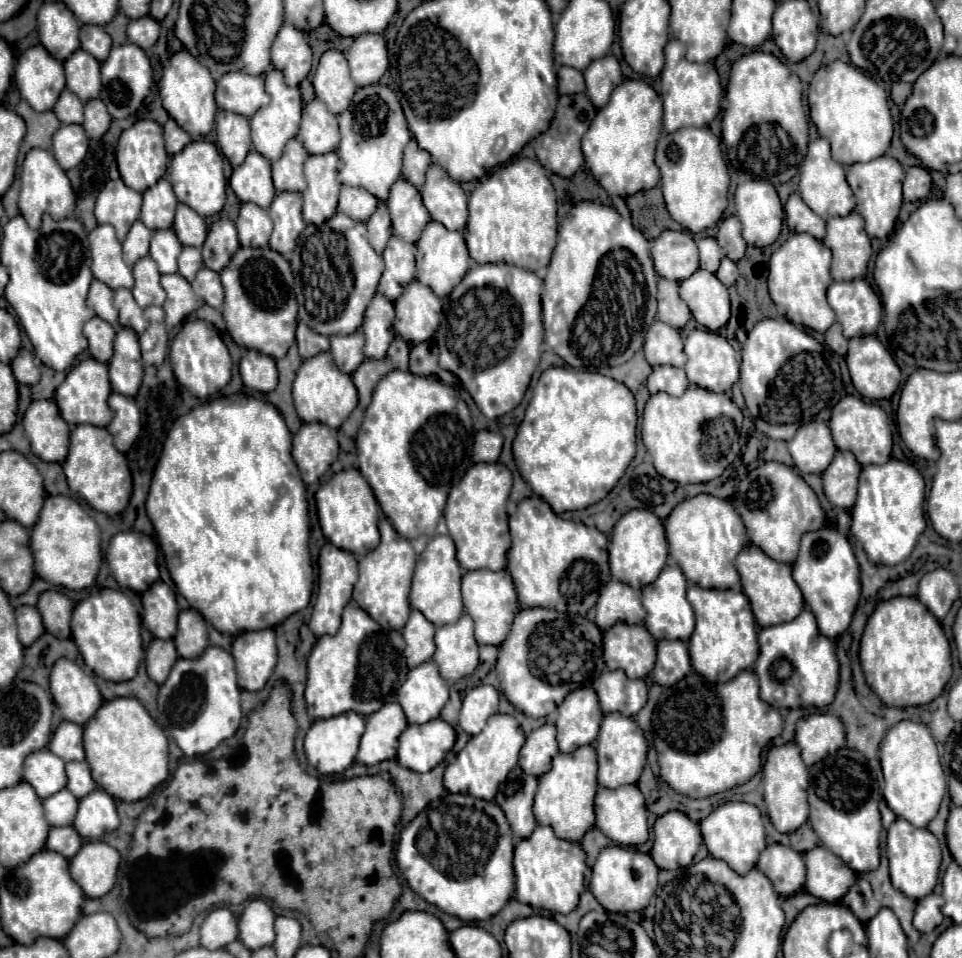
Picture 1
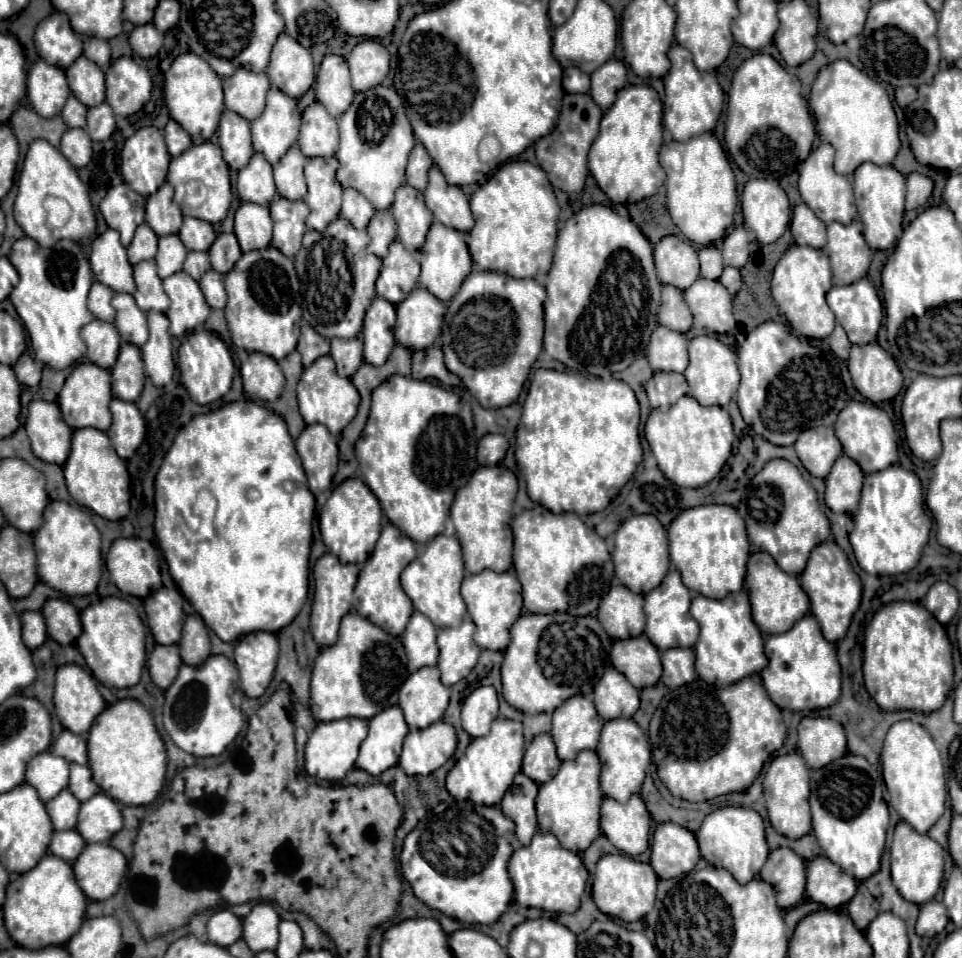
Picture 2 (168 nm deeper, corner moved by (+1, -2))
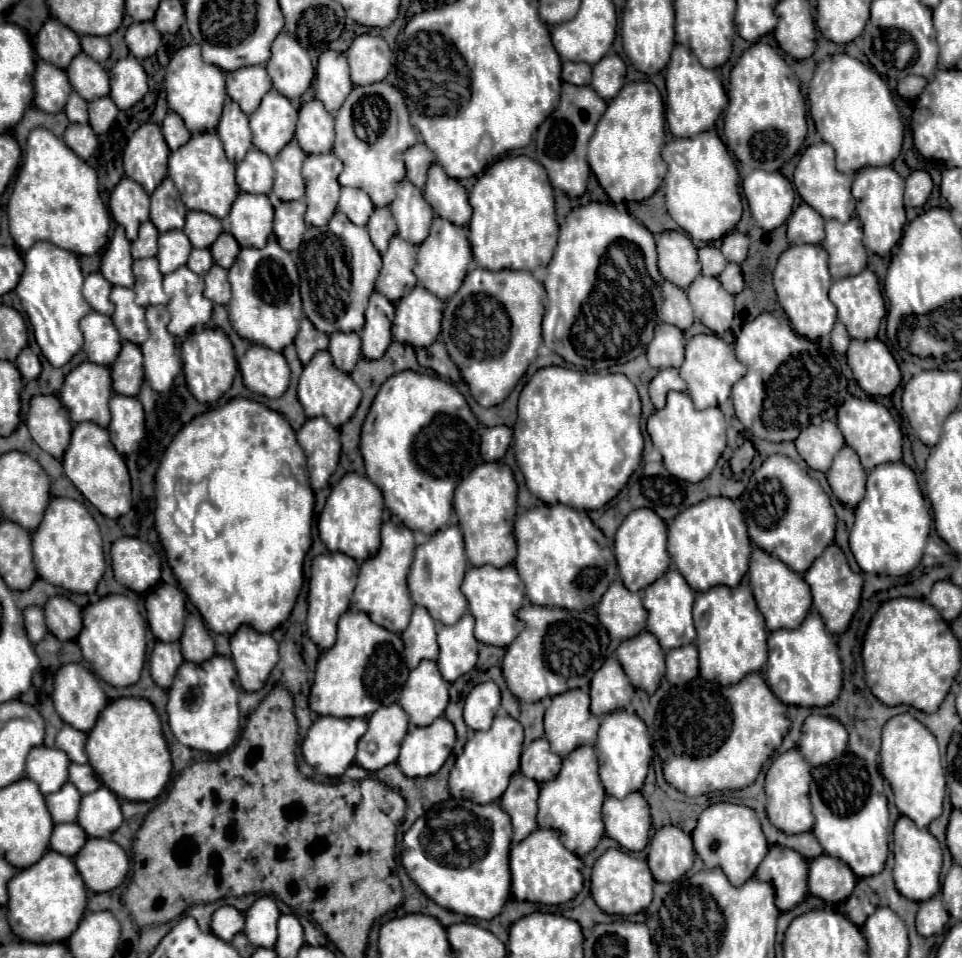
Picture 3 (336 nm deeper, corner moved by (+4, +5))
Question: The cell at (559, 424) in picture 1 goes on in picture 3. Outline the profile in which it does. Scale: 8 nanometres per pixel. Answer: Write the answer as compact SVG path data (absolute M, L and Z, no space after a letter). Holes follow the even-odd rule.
M546 366L546 368L540 368L520 392L518 420L514 424L514 454L516 454L516 462L522 470L522 474L526 478L528 490L546 504L566 504L566 506L572 506L572 508L578 508L578 510L598 510L598 508L602 508L608 500L612 500L624 488L630 474L634 472L634 468L640 462L642 448L644 448L644 440L642 440L642 434L640 434L640 398L638 398L636 386L624 374L600 376L600 374L594 374L594 372L580 372L580 370L562 368L562 366Z

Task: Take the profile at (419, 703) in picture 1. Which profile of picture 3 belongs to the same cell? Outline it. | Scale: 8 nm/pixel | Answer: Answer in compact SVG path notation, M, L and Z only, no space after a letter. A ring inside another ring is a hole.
M422 660L408 676L398 704L414 726L432 724L448 704L448 684L442 680L436 662Z

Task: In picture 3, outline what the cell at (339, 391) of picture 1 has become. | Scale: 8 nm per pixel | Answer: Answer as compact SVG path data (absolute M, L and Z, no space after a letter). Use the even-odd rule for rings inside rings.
M326 350L316 352L314 358L304 366L304 370L300 374L298 400L308 418L324 416L334 428L340 428L356 412L360 398L362 398L360 388L354 384L354 380L350 380L350 376L346 372L338 372L338 368L334 368L330 354Z

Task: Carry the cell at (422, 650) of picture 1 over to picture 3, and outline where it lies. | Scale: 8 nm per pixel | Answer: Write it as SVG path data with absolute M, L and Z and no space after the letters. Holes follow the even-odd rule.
M414 606L408 628L401 634L404 643L404 662L410 670L418 666L420 660L436 660L438 658L438 642L436 642L436 624L426 608Z

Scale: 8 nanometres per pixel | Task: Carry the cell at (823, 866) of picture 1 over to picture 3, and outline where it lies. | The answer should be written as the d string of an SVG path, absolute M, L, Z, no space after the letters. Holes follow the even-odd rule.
M822 854L810 862L808 890L824 902L846 900L852 894L854 884L856 876L850 872L848 864L842 864L842 860L834 860L832 856Z

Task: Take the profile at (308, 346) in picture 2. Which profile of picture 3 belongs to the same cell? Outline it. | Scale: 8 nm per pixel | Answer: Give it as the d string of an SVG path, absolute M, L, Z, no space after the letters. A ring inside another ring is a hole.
M302 318L294 344L296 344L298 358L302 360L302 364L308 364L316 352L328 348L328 336L324 332L318 332L314 324L310 324L308 318Z

